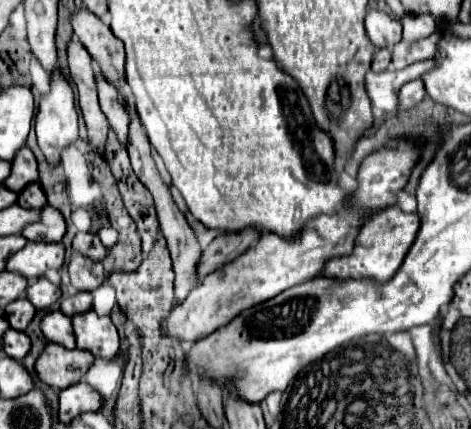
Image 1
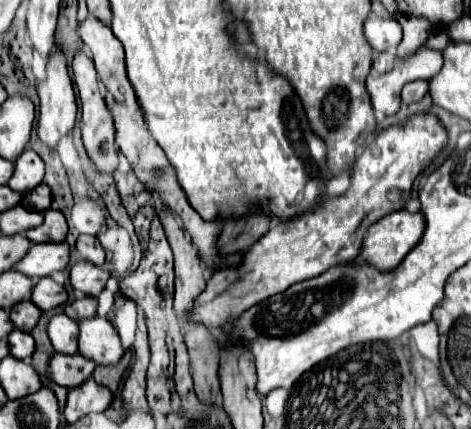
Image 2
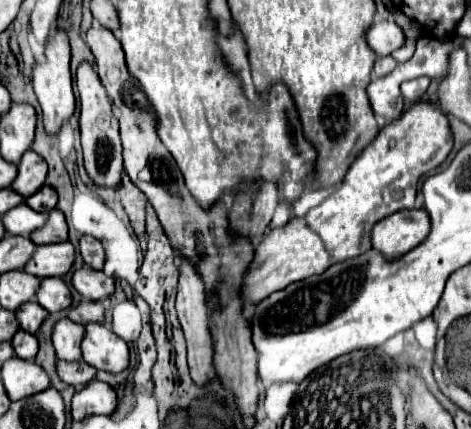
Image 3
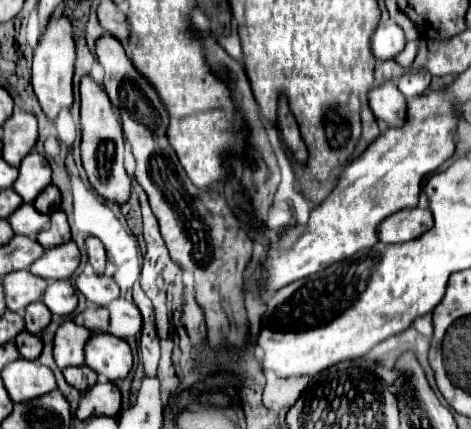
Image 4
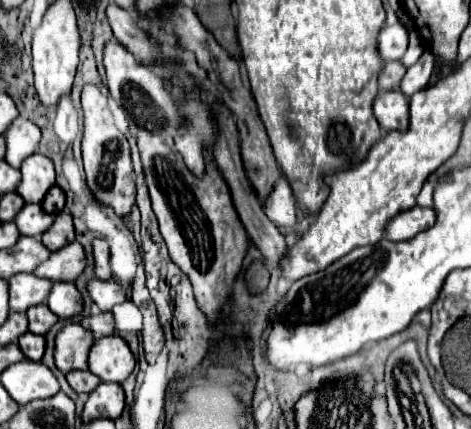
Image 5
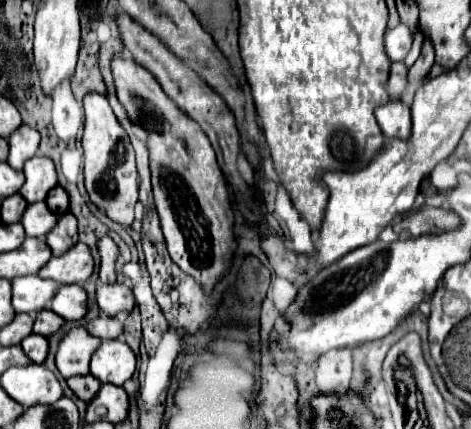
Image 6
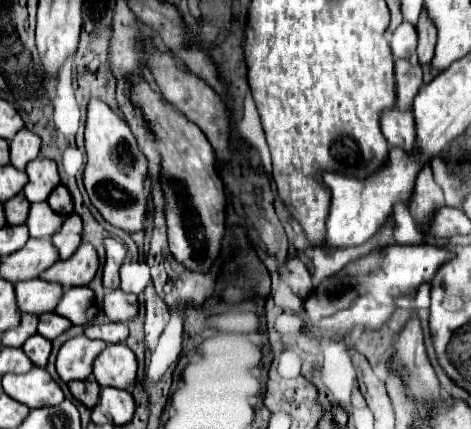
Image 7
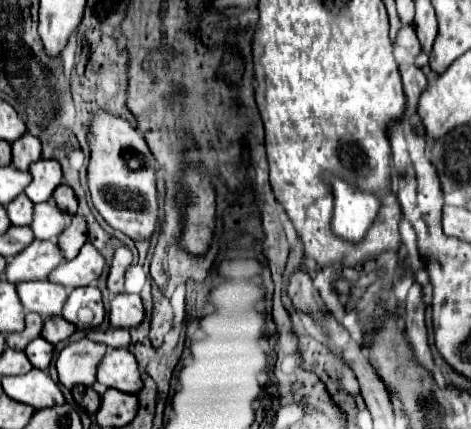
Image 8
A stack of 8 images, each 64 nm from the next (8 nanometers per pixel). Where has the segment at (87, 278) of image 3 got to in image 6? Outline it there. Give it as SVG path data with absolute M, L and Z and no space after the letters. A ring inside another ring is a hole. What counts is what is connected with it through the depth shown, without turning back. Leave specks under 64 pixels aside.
M98 284L96 286L96 300L106 316L116 316L120 310L134 308L134 294L130 288L122 284Z

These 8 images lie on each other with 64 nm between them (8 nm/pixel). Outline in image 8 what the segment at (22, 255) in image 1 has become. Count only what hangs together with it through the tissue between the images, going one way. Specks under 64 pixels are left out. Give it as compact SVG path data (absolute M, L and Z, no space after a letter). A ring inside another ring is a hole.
M86 242L82 246L82 250L78 252L78 256L74 260L66 260L66 262L58 264L48 274L48 280L54 284L70 286L70 288L90 286L96 282L102 268L104 268L104 258L90 242Z

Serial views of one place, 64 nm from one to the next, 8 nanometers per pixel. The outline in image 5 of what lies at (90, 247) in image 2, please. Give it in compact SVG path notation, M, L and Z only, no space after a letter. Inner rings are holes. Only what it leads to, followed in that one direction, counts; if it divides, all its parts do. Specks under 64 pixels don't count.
M96 238L92 242L92 252L94 252L94 274L100 280L108 280L112 276L110 272L110 250L108 244L102 238Z

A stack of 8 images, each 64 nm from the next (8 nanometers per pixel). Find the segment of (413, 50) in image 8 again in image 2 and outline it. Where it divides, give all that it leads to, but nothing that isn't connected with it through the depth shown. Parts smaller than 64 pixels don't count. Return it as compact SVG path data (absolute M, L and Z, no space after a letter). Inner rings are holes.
M370 14L364 24L364 36L378 52L394 50L402 40L402 26L394 18L382 18Z

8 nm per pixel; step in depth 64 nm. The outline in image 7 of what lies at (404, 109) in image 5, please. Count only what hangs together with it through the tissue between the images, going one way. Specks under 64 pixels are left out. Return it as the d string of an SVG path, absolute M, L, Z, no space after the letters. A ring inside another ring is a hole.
M388 108L380 116L380 128L390 146L402 146L406 150L414 148L416 130L412 112L400 108Z

